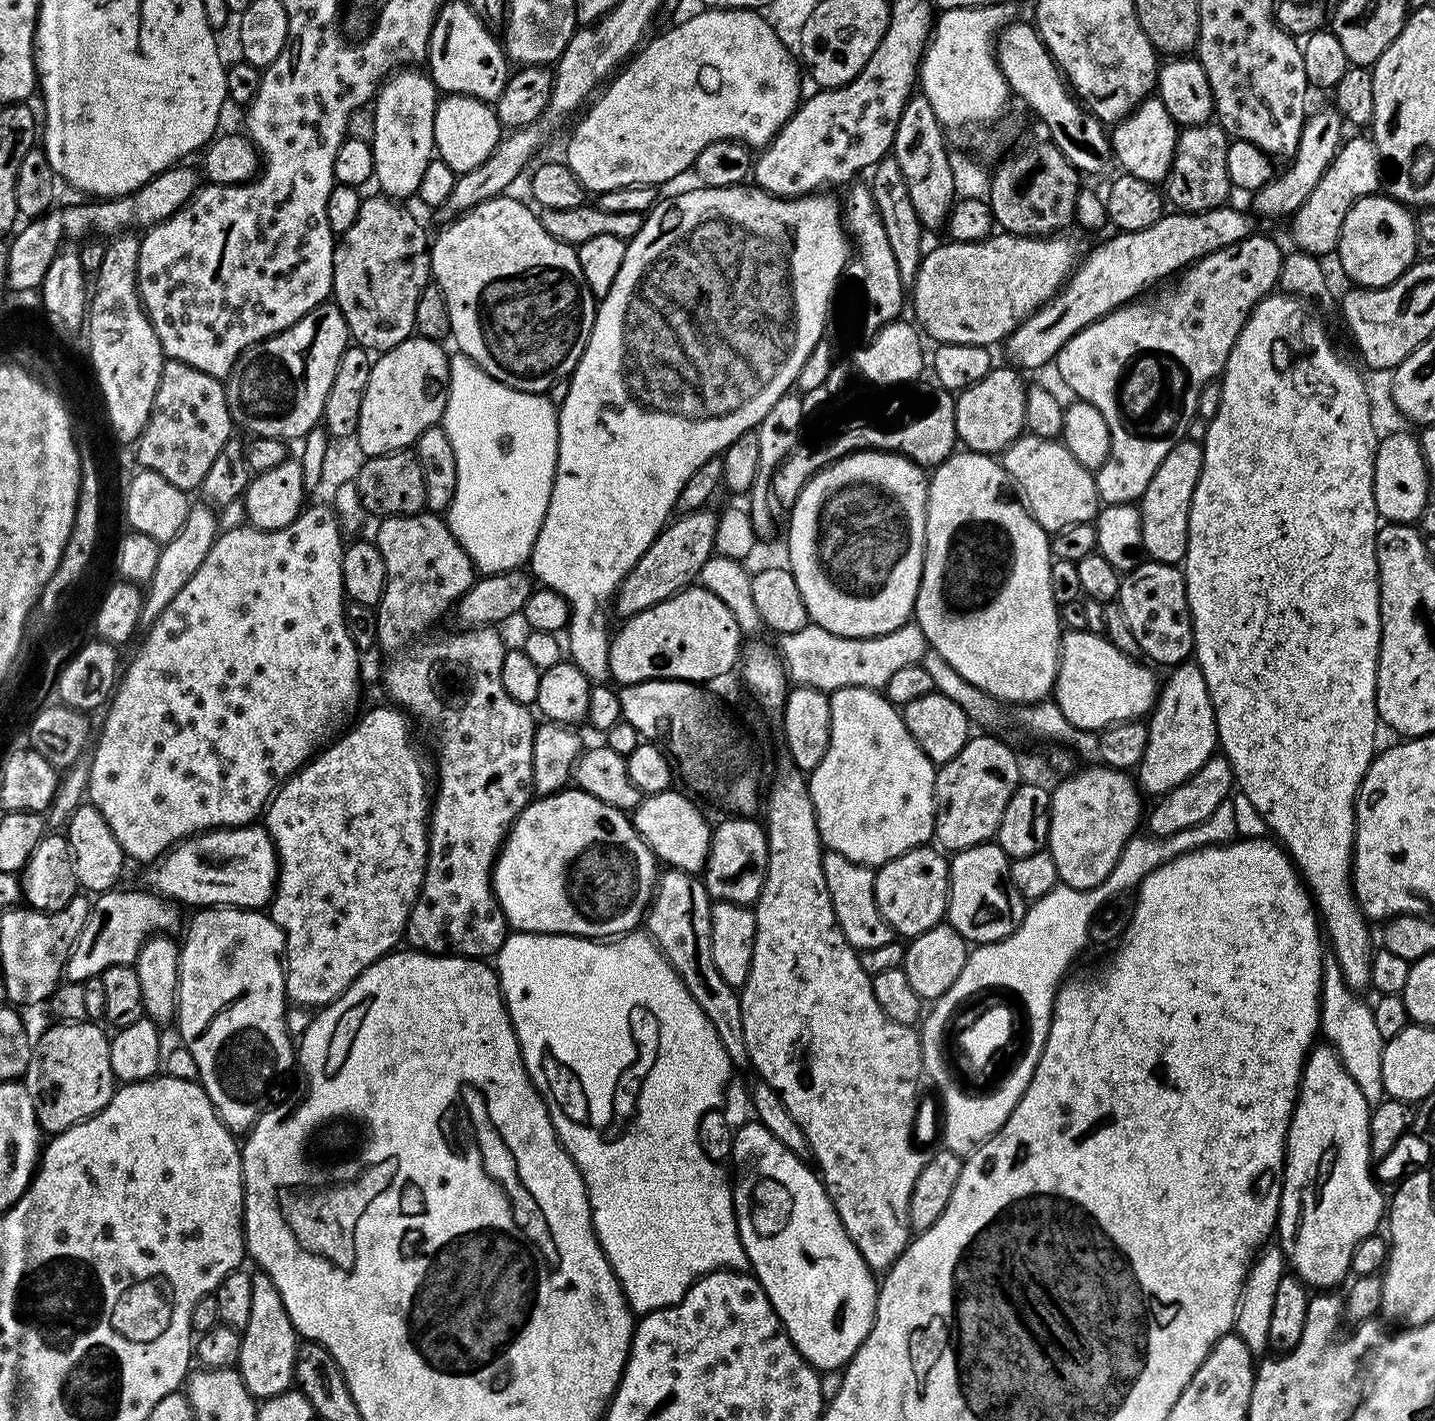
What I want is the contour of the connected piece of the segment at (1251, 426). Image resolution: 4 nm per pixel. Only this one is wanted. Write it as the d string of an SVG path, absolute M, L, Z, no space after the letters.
M1268 296L1254 309L1246 326L1242 326L1234 342L1234 350L1230 350L1230 358L1222 373L1222 402L1218 406L1218 414L1208 421L1208 433L1203 440L1202 474L1190 506L1190 530L1182 571L1192 615L1194 660L1206 678L1216 715L1219 747L1230 762L1235 787L1264 819L1265 826L1273 832L1269 833L1279 841L1296 865L1318 909L1327 941L1329 938L1332 942L1330 952L1342 970L1342 978L1346 978L1351 988L1364 990L1370 985L1374 943L1372 932L1368 929L1370 921L1352 889L1352 844L1356 840L1356 791L1360 789L1362 778L1377 753L1374 746L1378 723L1374 673L1380 653L1380 579L1376 561L1378 517L1374 502L1374 462L1378 435L1376 424L1372 421L1372 400L1368 397L1368 388L1359 370L1336 353L1323 322L1315 316L1317 313L1307 312L1303 306L1295 296Z

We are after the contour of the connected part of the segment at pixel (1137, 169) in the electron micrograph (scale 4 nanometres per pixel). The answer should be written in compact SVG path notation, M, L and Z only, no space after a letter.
M1153 94L1148 99L1143 100L1141 104L1111 129L1110 139L1112 142L1112 154L1115 163L1120 163L1125 173L1134 178L1142 178L1142 182L1160 186L1167 181L1172 172L1172 163L1176 157L1176 138L1178 135L1178 126L1170 118L1166 106L1160 101L1159 95Z

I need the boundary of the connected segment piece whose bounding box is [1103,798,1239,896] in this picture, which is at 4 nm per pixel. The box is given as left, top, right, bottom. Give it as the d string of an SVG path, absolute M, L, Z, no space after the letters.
M1230 798L1224 800L1219 804L1218 809L1210 814L1210 818L1206 822L1199 823L1198 826L1188 827L1186 830L1179 831L1176 834L1162 837L1145 836L1146 838L1142 837L1142 834L1132 836L1126 846L1123 847L1122 854L1119 856L1118 862L1115 863L1114 870L1103 881L1118 896L1124 890L1129 889L1131 891L1134 887L1137 887L1144 880L1146 874L1173 860L1174 857L1212 844L1231 843L1239 833L1237 832L1238 814L1233 802L1234 800Z

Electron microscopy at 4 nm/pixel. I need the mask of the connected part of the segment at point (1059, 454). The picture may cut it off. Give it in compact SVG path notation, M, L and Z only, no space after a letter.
M1022 434L1009 448L1004 449L1002 463L1009 477L1015 483L1016 480L1020 483L1023 503L1045 532L1055 534L1066 526L1095 521L1101 507L1100 495L1096 493L1095 475L1086 466L1082 466L1082 462L1078 462L1078 458L1074 458L1074 454L1070 454L1070 450L1059 439L1047 440L1041 436Z

